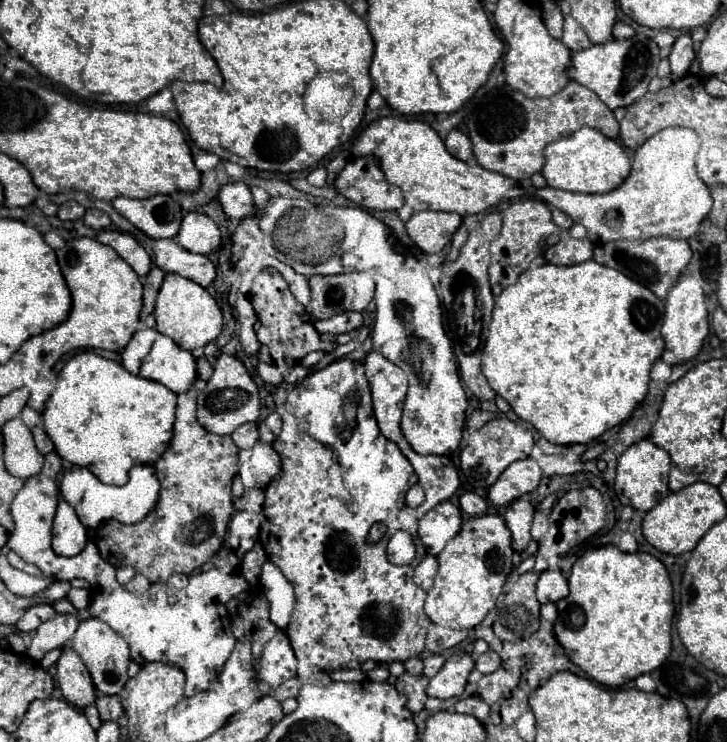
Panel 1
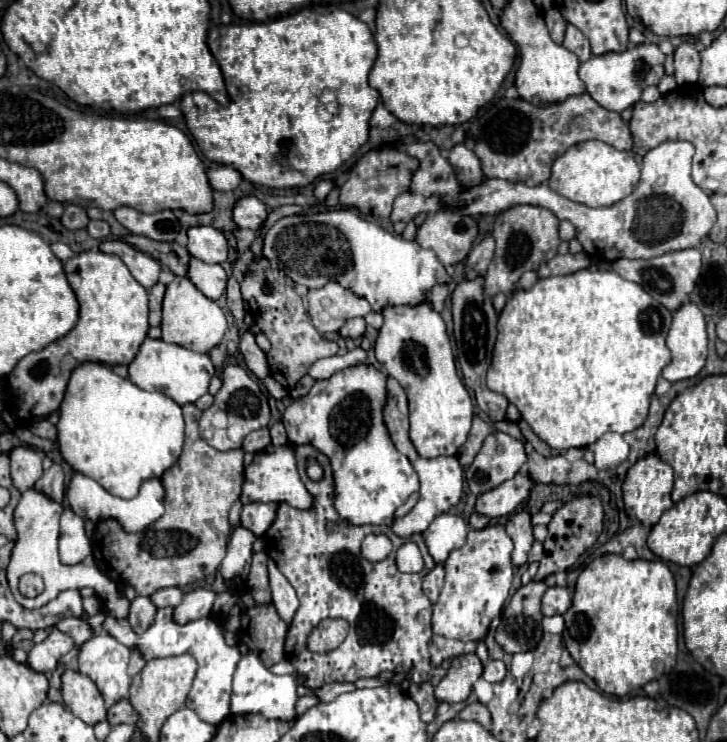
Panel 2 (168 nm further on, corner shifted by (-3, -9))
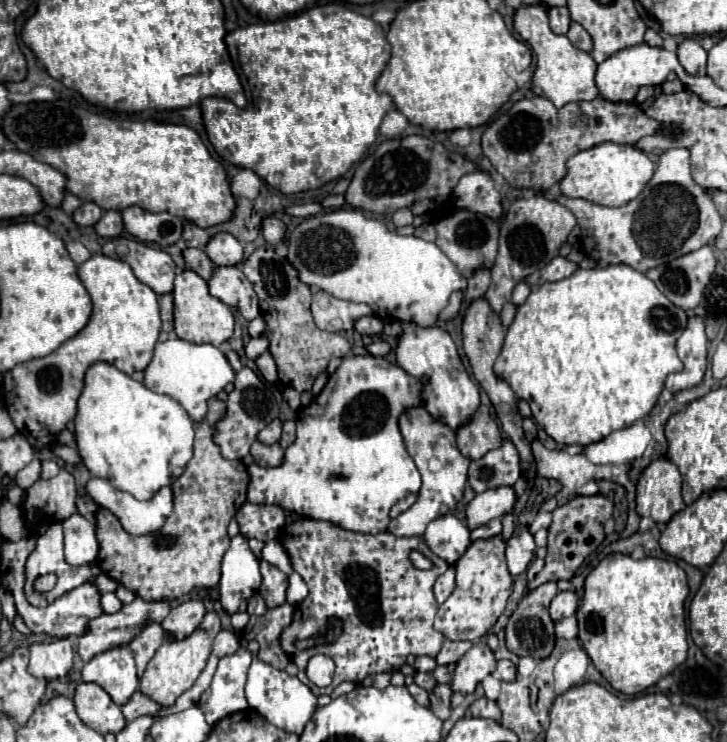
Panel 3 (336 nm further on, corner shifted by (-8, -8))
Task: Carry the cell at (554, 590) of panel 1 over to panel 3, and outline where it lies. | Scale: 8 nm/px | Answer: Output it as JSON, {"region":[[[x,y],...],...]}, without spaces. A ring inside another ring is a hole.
{"region":[[[558,592],[550,604],[552,620],[558,622],[566,616],[572,616],[578,610],[578,602],[580,602],[580,598],[576,596],[576,592]]]}

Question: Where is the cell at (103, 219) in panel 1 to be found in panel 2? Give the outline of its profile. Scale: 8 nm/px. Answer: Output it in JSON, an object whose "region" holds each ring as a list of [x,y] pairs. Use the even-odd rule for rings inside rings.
{"region":[[[90,220],[86,230],[95,239],[105,239],[111,233],[109,224],[103,220]]]}

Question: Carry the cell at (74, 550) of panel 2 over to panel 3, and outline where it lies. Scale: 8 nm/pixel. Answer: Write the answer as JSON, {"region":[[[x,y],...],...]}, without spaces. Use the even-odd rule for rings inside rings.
{"region":[[[74,514],[62,522],[64,528],[64,556],[72,566],[92,564],[98,558],[96,527],[84,516]]]}

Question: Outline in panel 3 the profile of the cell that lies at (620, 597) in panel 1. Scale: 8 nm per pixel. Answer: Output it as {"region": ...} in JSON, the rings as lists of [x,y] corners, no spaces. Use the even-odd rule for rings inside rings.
{"region":[[[610,554],[588,574],[582,606],[576,612],[580,626],[578,638],[594,666],[602,672],[614,690],[628,696],[640,694],[685,662],[688,642],[684,601],[688,592],[690,588],[686,582],[686,572],[673,559],[632,560],[626,554]]]}

